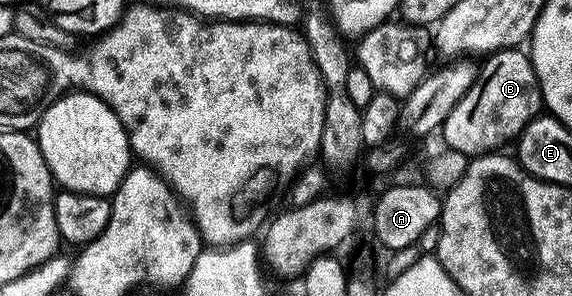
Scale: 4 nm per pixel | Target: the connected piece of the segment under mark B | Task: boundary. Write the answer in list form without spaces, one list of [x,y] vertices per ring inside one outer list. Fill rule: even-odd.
[[[509,49],[509,50],[497,50],[491,52],[483,61],[482,66],[479,68],[476,79],[470,85],[470,89],[466,94],[461,95],[459,99],[451,104],[450,110],[445,114],[442,120],[442,132],[444,131],[444,139],[449,148],[456,150],[458,153],[462,153],[467,157],[479,157],[481,155],[487,155],[489,153],[495,152],[497,149],[503,148],[500,147],[503,143],[511,144],[513,140],[520,136],[524,131],[524,126],[529,123],[531,119],[537,118],[542,111],[542,100],[540,98],[540,82],[536,80],[536,70],[532,64],[531,58],[527,54],[522,53],[523,50],[520,49]]]

